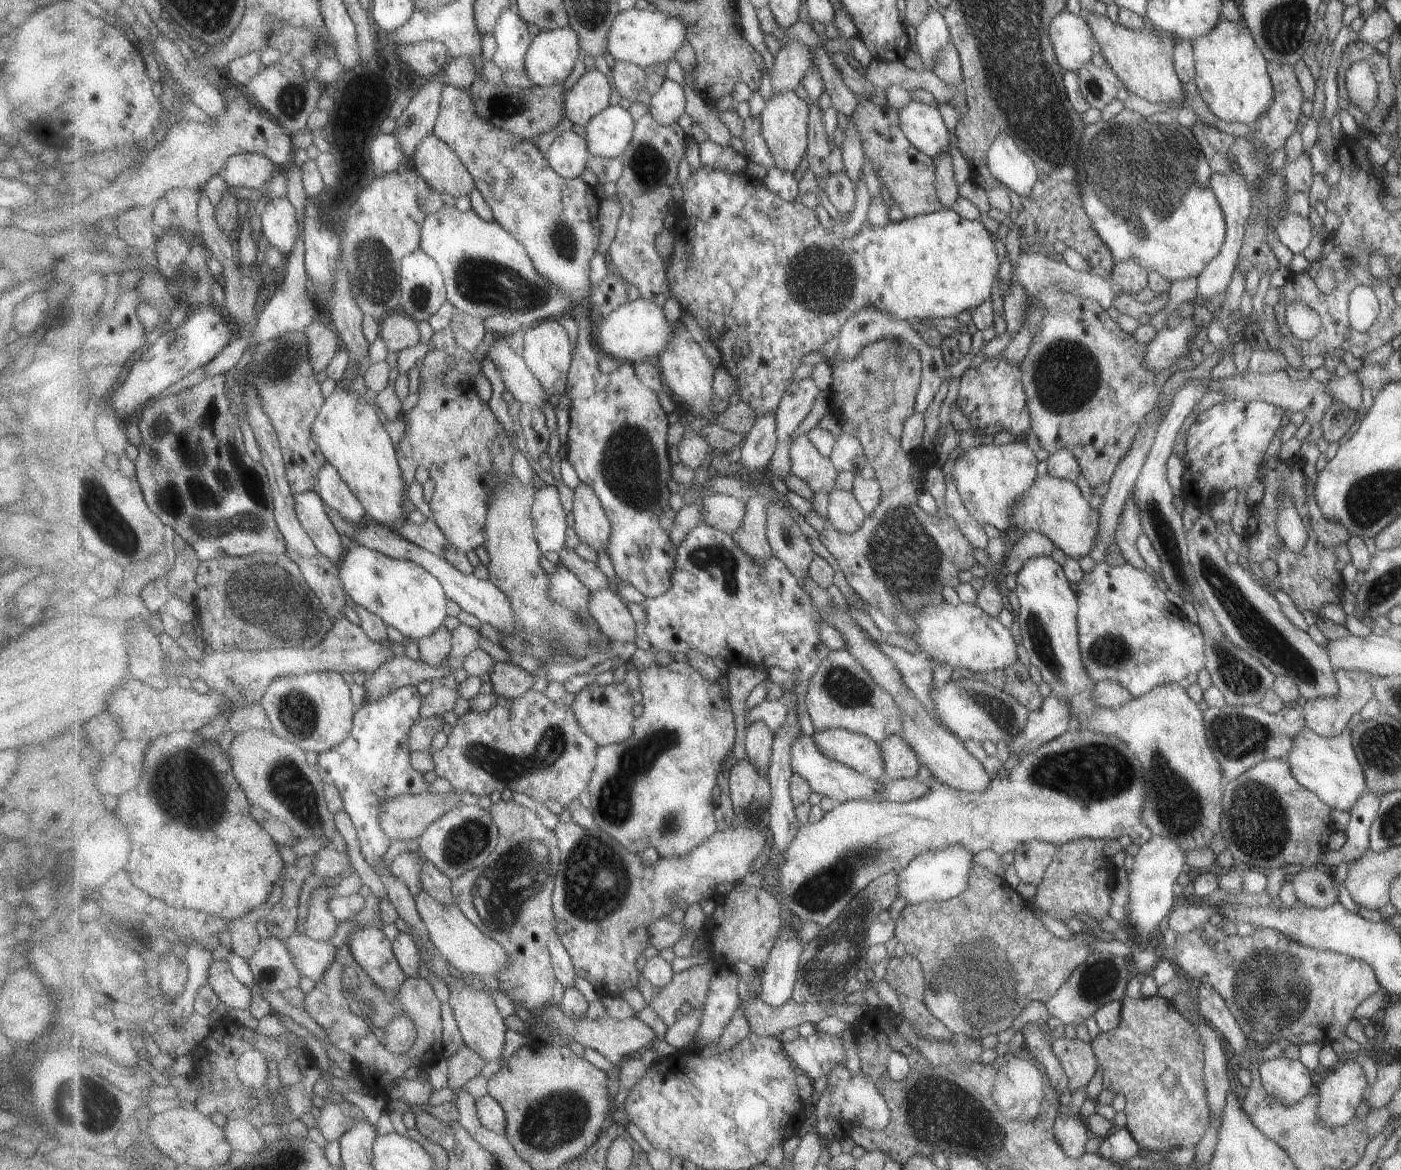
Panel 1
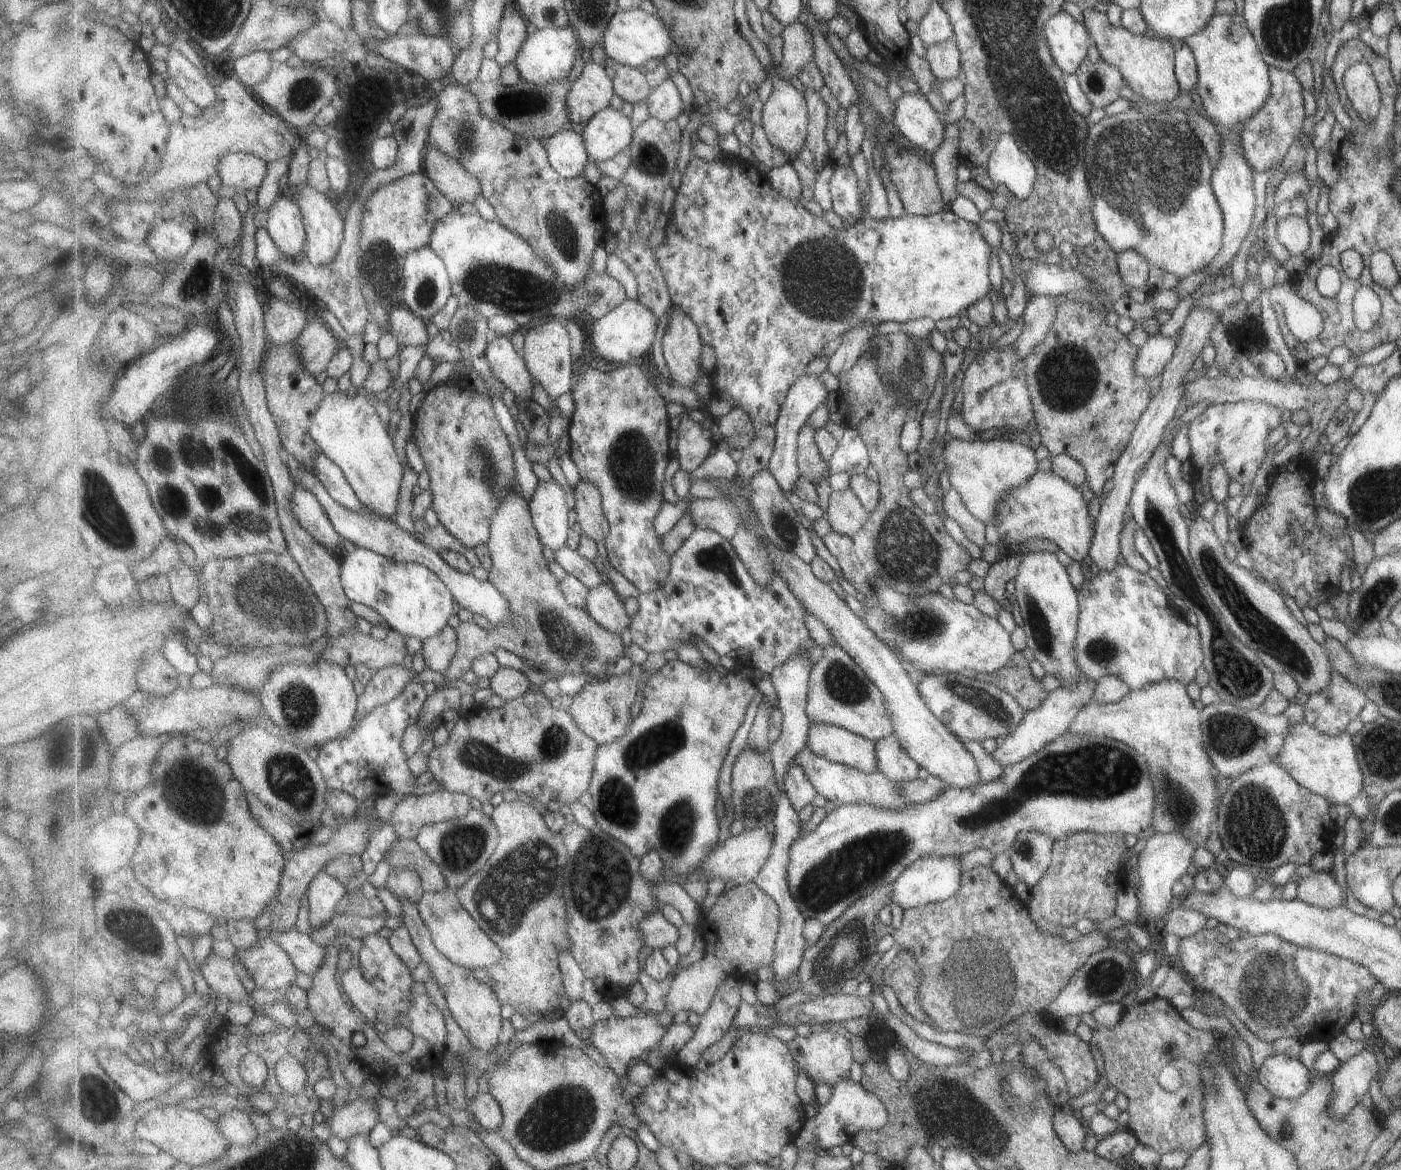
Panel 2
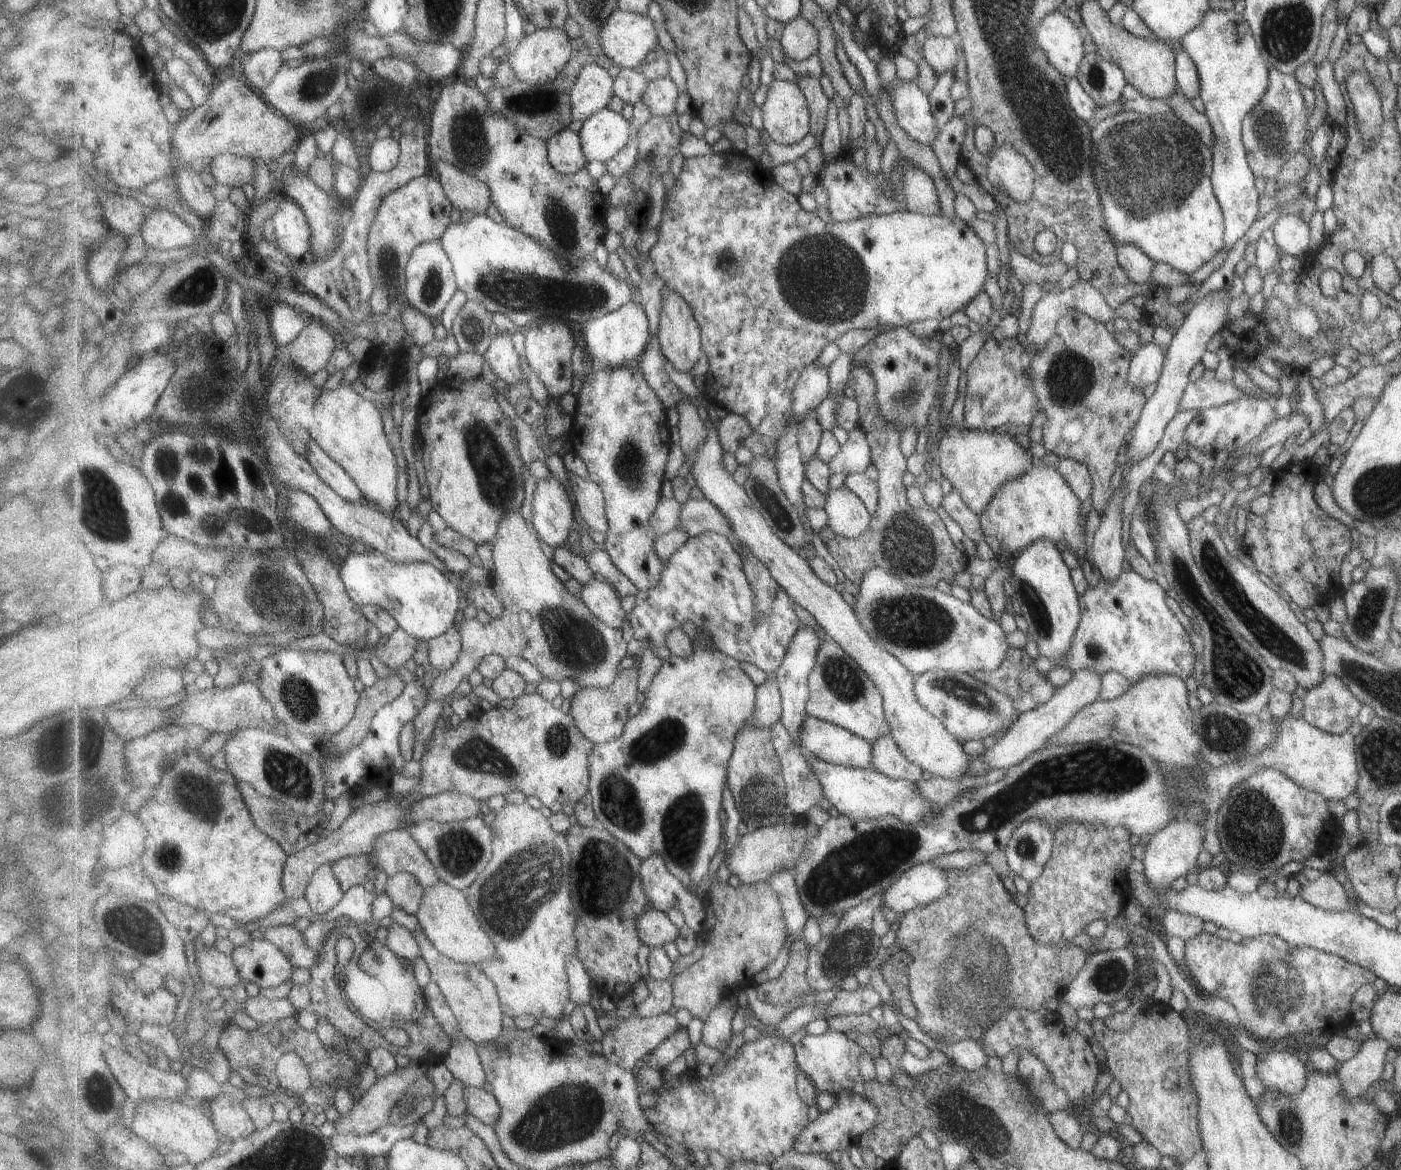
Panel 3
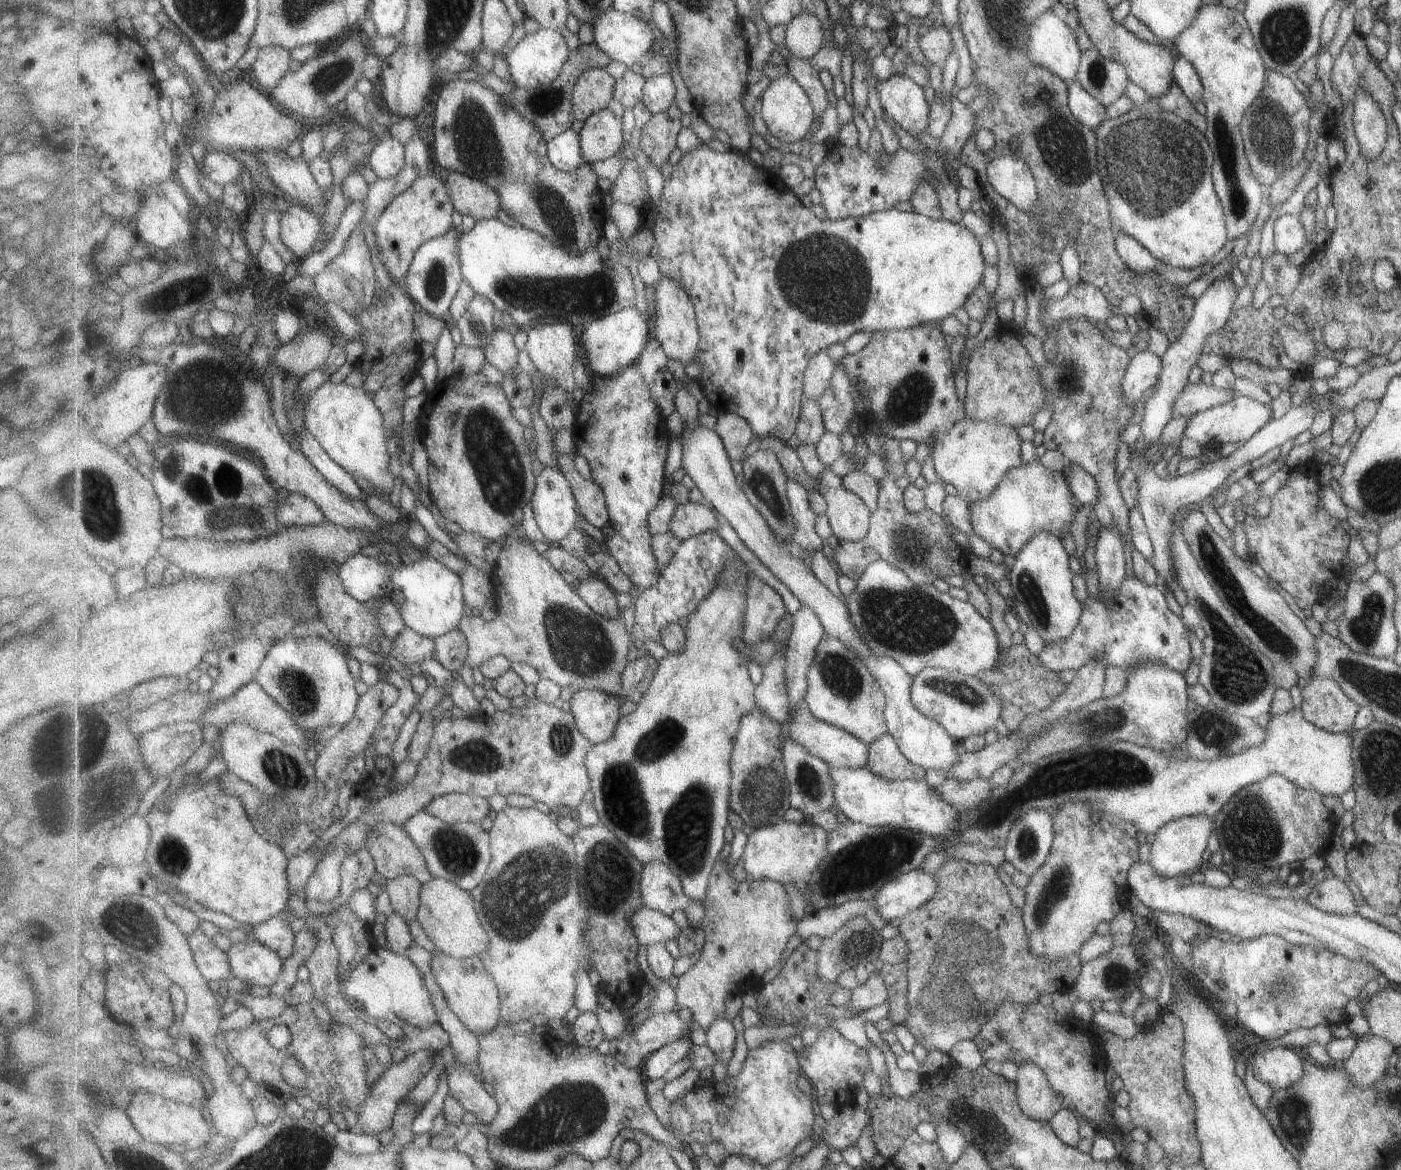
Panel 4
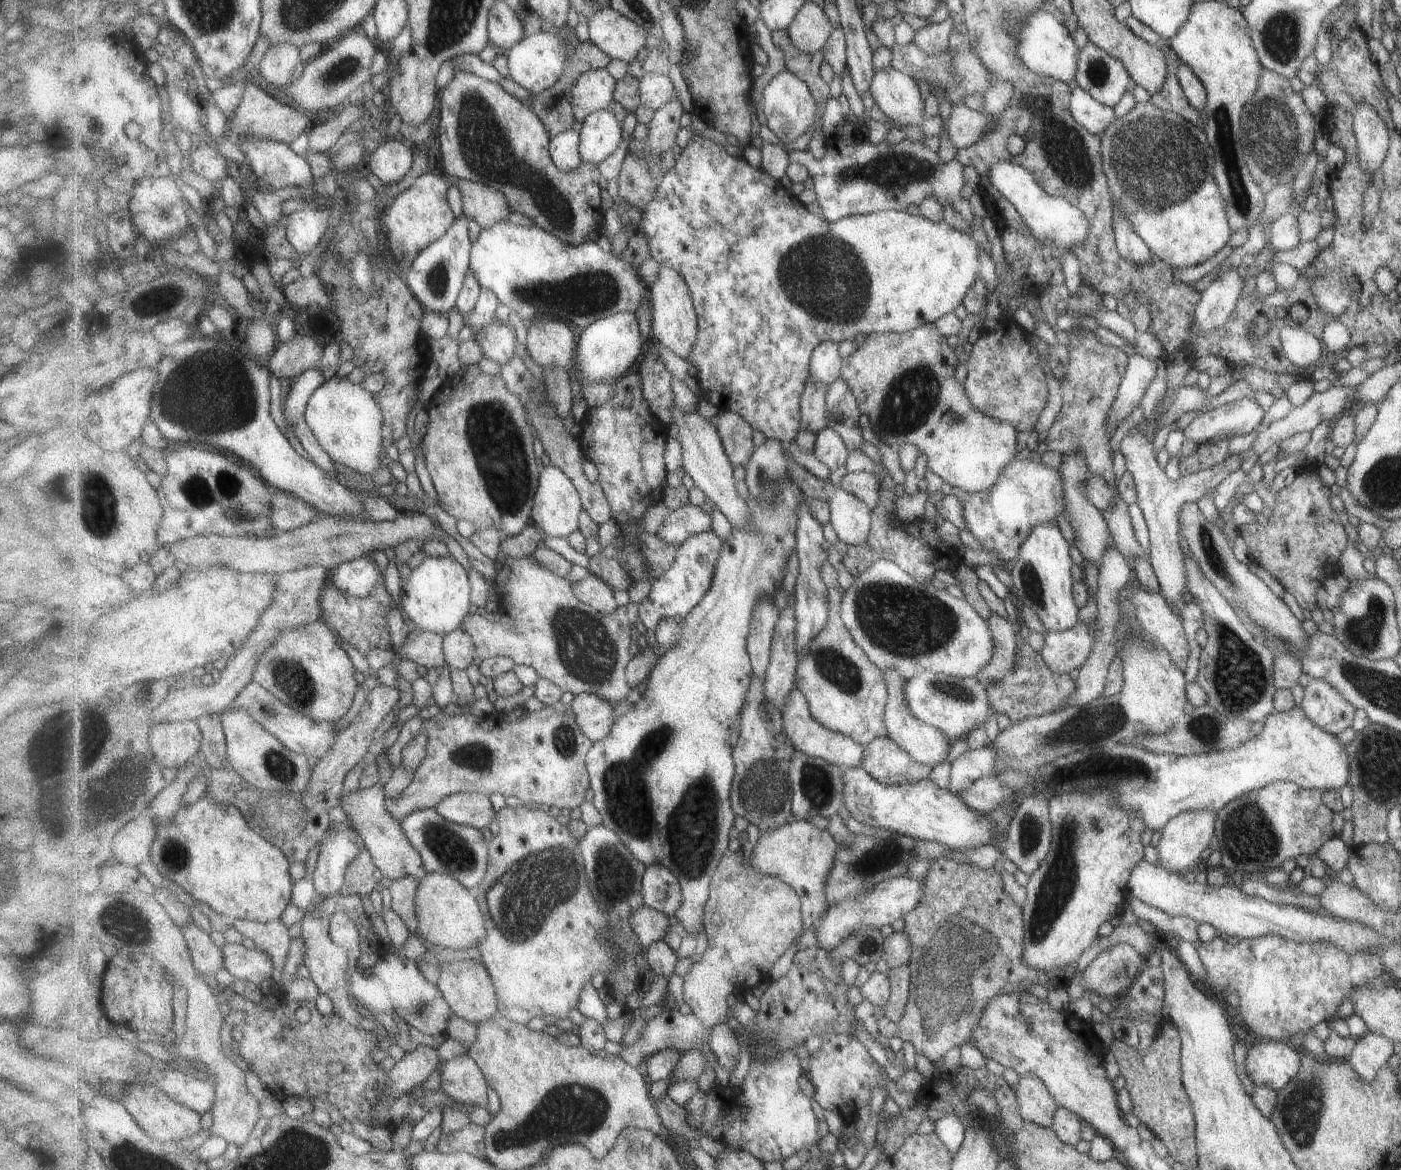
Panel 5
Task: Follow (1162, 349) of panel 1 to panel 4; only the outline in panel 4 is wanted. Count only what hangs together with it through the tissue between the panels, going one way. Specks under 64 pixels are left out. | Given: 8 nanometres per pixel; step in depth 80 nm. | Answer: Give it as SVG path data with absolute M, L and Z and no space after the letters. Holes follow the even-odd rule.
M1145 349L1128 360L1120 382L1120 393L1125 403L1137 403L1143 392L1155 384L1161 368L1160 362L1159 357Z

